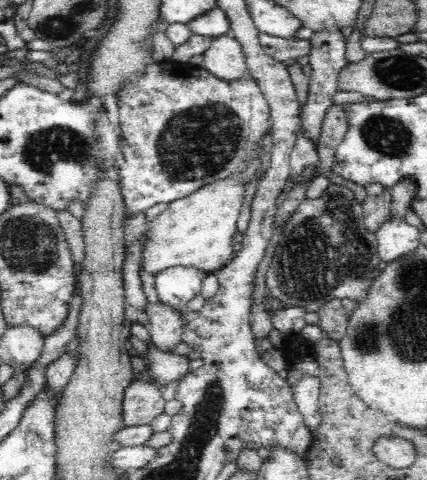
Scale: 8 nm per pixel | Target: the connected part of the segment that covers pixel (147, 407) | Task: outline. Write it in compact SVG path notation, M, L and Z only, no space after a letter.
M133 380L124 389L122 423L126 427L149 425L153 418L164 413L165 403L159 386Z

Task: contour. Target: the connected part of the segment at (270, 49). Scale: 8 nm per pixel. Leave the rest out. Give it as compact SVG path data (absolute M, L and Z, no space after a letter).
M259 33L259 40L267 56L283 63L286 60L296 60L299 57L309 56L310 50L312 50L309 41L295 38L287 40L286 38Z

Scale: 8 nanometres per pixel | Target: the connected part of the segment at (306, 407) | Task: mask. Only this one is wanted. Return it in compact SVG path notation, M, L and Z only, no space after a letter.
M302 375L293 385L295 392L295 401L304 425L312 432L322 420L321 412L319 411L319 392L321 380L312 375Z

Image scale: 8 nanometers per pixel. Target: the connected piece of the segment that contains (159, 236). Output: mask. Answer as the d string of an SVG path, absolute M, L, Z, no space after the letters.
M234 174L168 203L168 208L148 223L143 246L144 270L156 276L166 268L190 266L214 273L228 265L236 254L232 249L232 236L238 232L236 220L242 210L244 192L240 175Z

